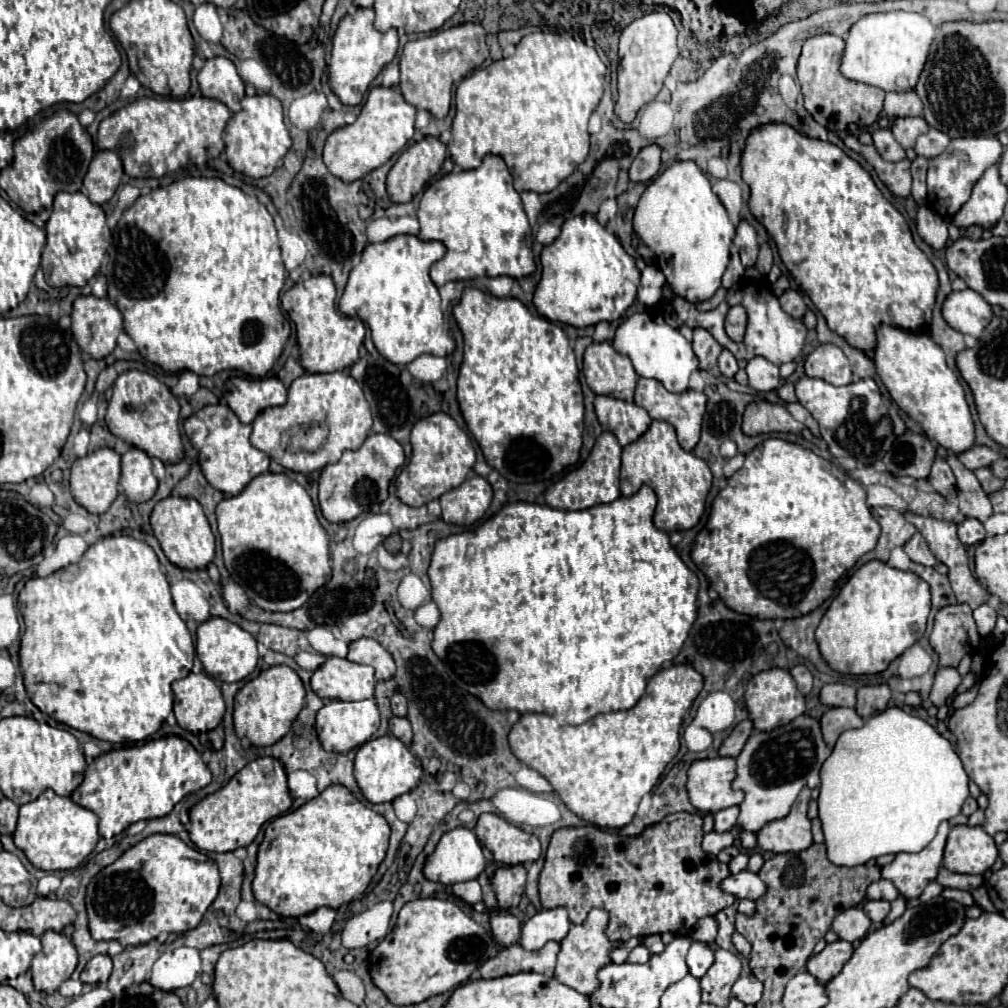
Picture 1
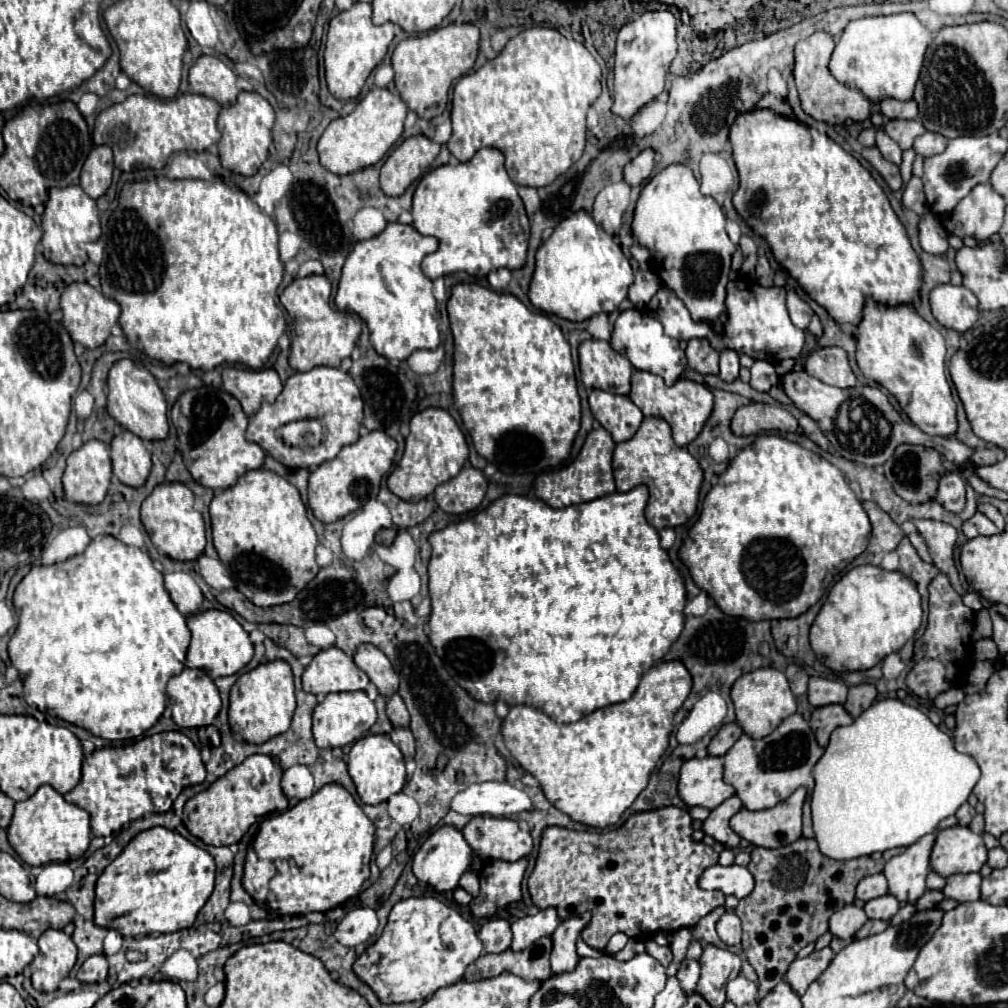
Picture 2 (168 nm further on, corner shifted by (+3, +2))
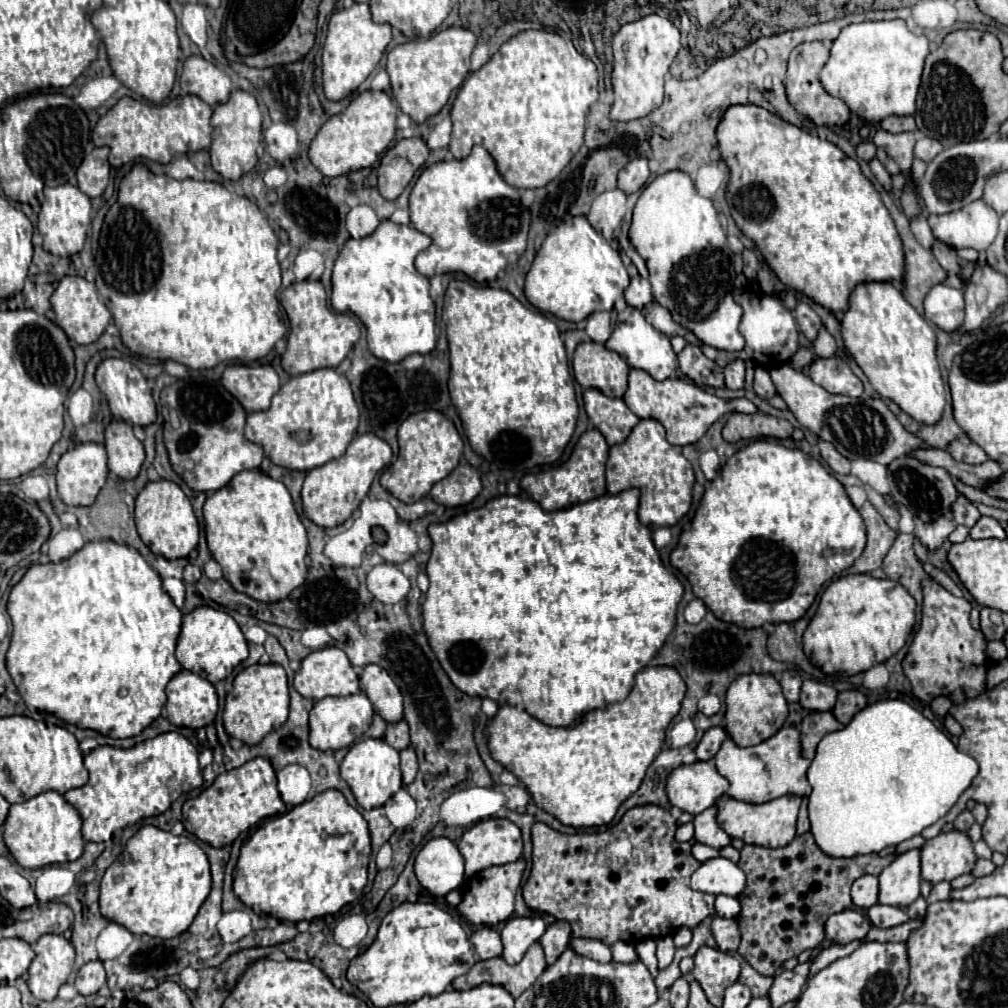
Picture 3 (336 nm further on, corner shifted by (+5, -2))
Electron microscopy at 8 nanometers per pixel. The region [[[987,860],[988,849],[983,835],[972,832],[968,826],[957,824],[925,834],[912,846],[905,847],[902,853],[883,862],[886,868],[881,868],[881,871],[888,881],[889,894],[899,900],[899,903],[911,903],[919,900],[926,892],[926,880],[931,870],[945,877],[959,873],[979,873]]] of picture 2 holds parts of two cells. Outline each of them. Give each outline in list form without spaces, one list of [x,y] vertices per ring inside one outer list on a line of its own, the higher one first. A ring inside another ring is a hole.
[[[962,824],[937,830],[930,856],[930,866],[934,872],[945,877],[959,873],[979,873],[987,860],[988,849],[983,835],[972,832]]]
[[[937,831],[925,834],[902,853],[883,862],[881,868],[888,881],[889,894],[900,902],[914,902],[926,892],[926,880],[931,872],[930,856],[936,842]]]

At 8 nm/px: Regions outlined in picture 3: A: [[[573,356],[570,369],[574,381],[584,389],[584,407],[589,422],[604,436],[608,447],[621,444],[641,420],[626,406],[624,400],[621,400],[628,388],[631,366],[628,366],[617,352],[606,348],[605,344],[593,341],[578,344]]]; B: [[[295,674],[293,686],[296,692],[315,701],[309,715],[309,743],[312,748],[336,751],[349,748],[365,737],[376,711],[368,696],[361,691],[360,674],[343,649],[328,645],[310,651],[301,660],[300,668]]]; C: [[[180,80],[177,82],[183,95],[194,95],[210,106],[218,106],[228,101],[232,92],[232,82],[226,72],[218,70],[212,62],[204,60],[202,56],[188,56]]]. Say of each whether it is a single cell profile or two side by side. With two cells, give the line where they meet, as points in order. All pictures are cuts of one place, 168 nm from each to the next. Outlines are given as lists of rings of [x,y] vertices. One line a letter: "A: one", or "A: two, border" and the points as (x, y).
A: two, border (584, 389), (594, 387), (606, 395), (620, 399)
B: two, border (360, 691), (358, 690), (348, 695), (328, 695), (315, 701)
C: one

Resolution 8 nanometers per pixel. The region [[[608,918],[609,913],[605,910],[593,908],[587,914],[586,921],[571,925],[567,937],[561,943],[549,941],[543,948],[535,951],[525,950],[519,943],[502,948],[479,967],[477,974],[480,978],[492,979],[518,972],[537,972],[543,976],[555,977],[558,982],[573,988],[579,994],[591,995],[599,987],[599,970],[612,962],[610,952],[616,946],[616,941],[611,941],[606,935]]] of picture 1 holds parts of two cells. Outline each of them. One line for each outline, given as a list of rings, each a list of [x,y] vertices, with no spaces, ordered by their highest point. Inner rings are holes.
[[[593,908],[587,914],[582,924],[572,924],[567,937],[560,943],[560,952],[557,957],[554,977],[561,984],[573,988],[583,995],[591,995],[599,987],[598,973],[603,966],[610,964],[610,952],[616,941],[606,935],[609,913],[600,908]]]
[[[546,942],[540,950],[525,950],[520,944],[502,948],[494,957],[479,967],[480,978],[492,979],[509,976],[518,972],[537,972],[543,976],[554,977],[560,943]]]

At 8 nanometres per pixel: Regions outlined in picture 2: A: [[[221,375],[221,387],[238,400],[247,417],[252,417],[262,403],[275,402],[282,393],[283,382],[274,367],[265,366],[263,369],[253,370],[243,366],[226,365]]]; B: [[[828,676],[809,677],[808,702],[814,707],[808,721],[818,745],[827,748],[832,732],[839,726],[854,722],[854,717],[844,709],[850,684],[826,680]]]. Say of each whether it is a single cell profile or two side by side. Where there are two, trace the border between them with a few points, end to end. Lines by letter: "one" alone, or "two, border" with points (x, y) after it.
A: one
B: two, border (842, 705), (840, 703), (829, 703), (814, 708)

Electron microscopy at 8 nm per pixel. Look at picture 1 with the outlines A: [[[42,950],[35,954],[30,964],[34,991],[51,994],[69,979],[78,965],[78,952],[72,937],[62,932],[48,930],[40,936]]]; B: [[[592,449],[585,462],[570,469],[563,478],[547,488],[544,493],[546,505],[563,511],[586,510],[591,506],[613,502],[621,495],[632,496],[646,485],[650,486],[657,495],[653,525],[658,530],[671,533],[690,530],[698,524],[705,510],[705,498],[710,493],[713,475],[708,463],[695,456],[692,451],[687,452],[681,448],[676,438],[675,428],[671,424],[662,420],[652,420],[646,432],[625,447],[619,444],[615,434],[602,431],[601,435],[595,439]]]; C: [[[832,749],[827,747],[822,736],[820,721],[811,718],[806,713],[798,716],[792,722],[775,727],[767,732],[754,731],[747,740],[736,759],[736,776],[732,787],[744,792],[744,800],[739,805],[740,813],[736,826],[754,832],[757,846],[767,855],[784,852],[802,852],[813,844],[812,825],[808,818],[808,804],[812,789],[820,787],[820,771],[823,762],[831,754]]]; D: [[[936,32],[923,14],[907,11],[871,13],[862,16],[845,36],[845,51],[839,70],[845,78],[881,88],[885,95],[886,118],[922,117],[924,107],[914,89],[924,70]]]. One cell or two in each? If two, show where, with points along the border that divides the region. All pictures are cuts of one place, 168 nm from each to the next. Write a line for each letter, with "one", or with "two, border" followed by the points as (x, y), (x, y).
A: one
B: two, border (622, 447), (619, 466), (619, 490), (621, 494)
C: two, border (811, 789), (805, 785), (798, 792), (790, 809), (783, 817), (772, 819), (754, 833)
D: two, border (913, 91), (888, 91), (886, 93)

